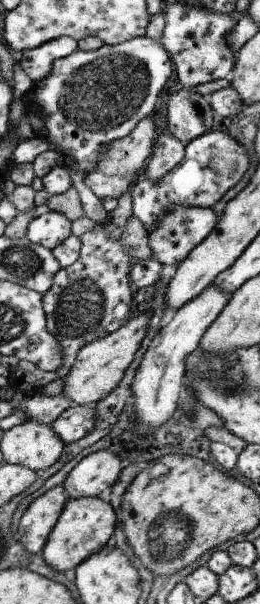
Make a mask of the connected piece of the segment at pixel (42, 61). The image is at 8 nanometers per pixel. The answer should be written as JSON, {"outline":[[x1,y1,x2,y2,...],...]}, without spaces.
{"outline":[[61,36,35,47,35,49,19,53,16,56,16,62,30,81,37,83,37,81,41,81,41,77,49,75,53,61,65,57,77,49,77,43,74,39]]}

